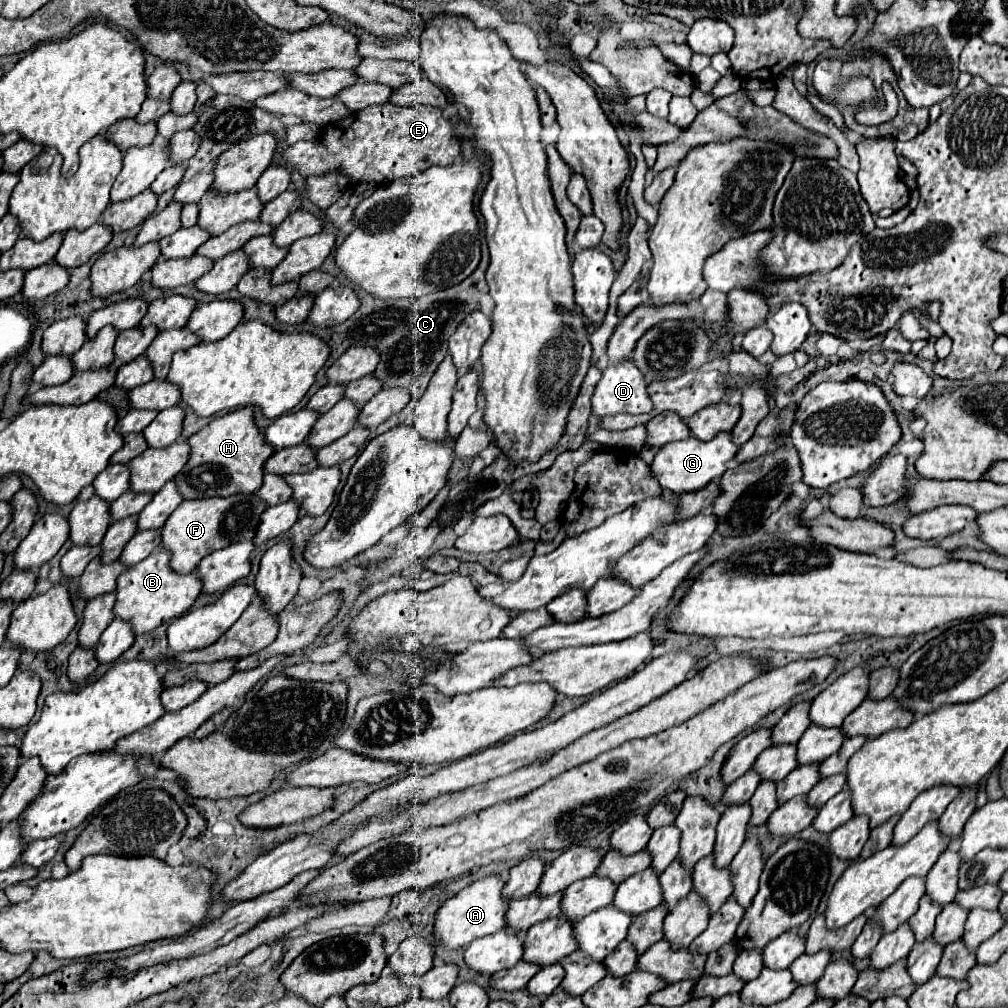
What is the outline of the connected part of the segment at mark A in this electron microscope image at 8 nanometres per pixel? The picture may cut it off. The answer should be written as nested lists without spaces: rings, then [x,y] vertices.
[[[486,876],[482,880],[472,882],[464,890],[460,890],[454,898],[446,900],[438,912],[434,922],[434,938],[442,948],[458,950],[468,946],[472,940],[494,934],[504,928],[504,912],[508,904],[502,900],[500,890],[504,886],[504,880],[500,876]]]

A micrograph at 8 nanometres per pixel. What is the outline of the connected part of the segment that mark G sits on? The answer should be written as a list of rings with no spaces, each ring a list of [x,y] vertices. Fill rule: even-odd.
[[[720,432],[710,442],[702,442],[702,440],[694,438],[694,436],[690,436],[686,440],[670,442],[666,446],[662,446],[658,450],[658,454],[654,456],[654,462],[652,462],[650,470],[658,478],[660,486],[670,494],[682,494],[682,492],[688,492],[688,490],[700,490],[708,482],[718,480],[728,470],[728,466],[732,464],[738,450],[740,448],[734,444],[732,432]]]

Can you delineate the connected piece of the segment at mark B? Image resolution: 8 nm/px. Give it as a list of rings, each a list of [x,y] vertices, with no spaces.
[[[164,550],[152,552],[148,558],[138,562],[136,566],[128,568],[118,576],[116,586],[116,604],[114,604],[114,618],[120,618],[132,626],[134,634],[146,634],[158,628],[160,624],[182,616],[190,610],[194,600],[198,598],[202,586],[196,574],[178,576],[168,566],[168,554]]]

